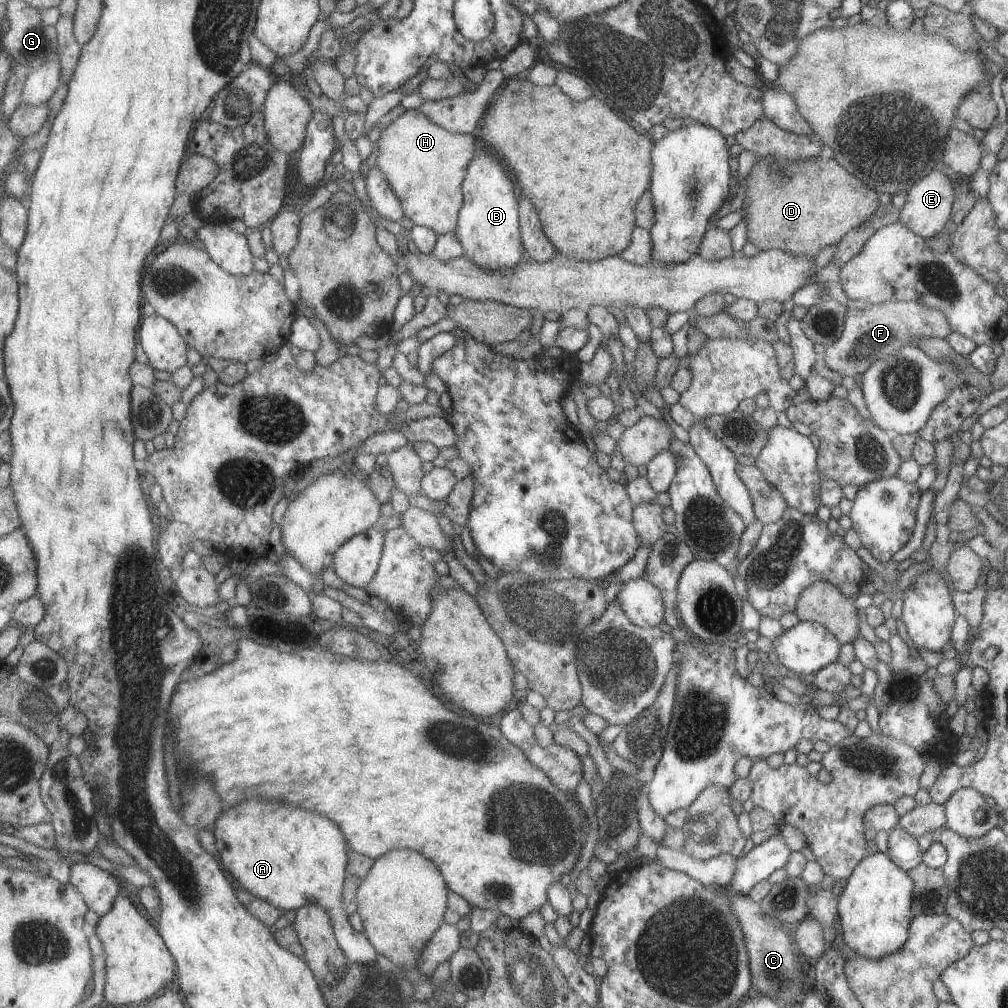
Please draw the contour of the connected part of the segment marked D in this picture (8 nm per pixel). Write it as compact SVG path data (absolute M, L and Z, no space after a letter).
M767 155L754 162L743 182L745 182L745 197L740 210L744 212L746 242L752 242L758 251L777 249L794 255L814 257L826 246L839 242L846 232L861 224L881 206L877 201L878 193L840 167L833 157L828 159L820 157L809 157L803 160L785 159L780 160L777 166L777 162L770 160L770 156Z

